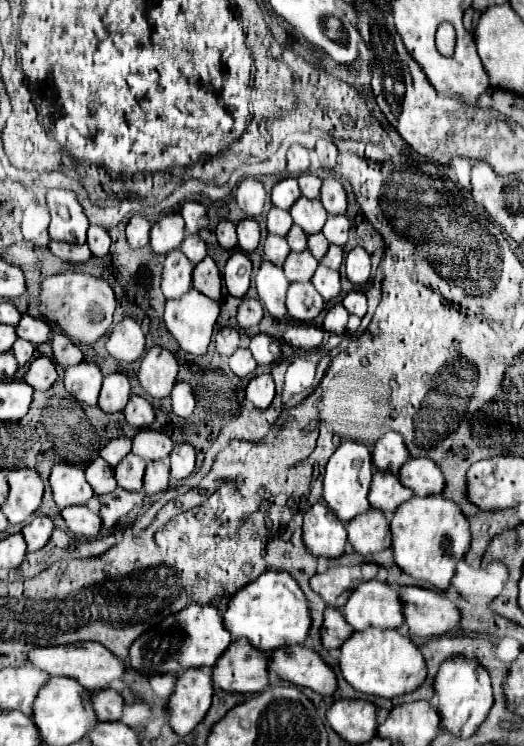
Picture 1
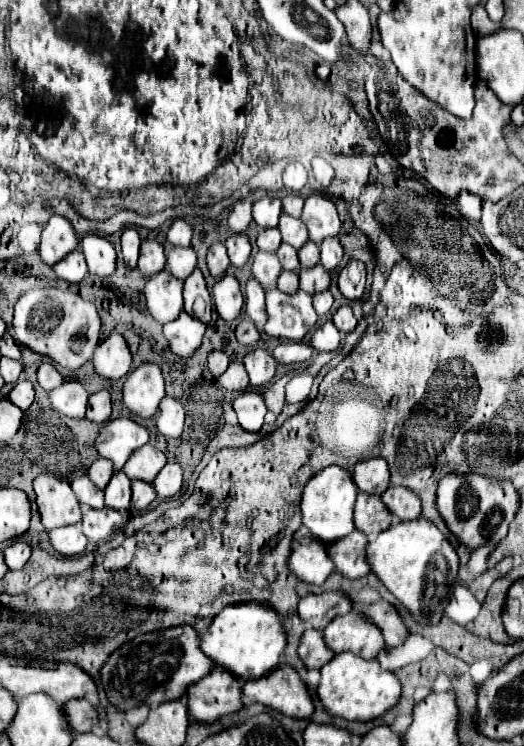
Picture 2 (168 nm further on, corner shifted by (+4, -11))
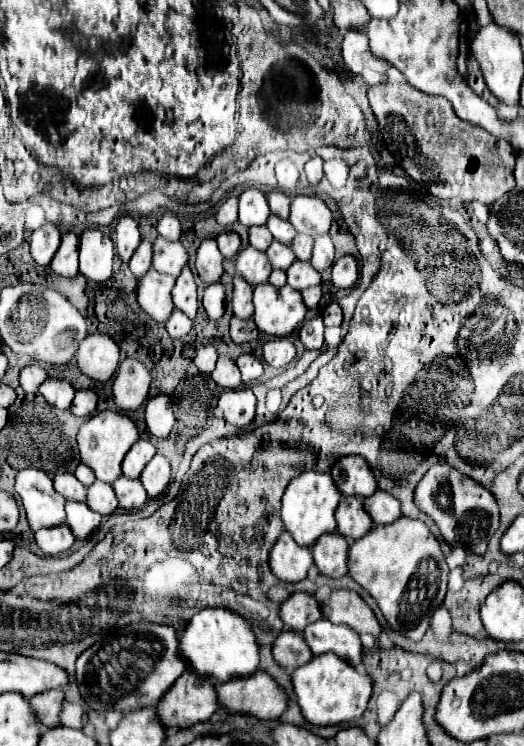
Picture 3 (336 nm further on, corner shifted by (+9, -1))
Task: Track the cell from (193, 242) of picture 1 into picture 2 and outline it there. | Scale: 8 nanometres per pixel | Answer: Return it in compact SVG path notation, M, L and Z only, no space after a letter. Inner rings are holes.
M170 247L166 255L168 271L178 277L186 279L196 269L196 253L192 247Z

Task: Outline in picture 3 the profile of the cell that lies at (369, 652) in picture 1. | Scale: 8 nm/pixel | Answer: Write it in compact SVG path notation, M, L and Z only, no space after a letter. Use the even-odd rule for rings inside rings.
M323 653L319 657L313 657L307 665L301 665L297 671L293 671L291 683L297 703L301 707L301 715L305 717L305 721L317 727L341 725L345 721L359 719L365 713L367 701L373 693L371 677L367 673L357 673L335 653Z

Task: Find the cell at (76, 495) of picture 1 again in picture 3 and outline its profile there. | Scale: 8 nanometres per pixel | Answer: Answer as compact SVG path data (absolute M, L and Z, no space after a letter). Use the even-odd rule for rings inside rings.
M21 469L15 475L15 491L21 497L31 531L57 527L65 521L65 499L55 493L51 477L39 469Z

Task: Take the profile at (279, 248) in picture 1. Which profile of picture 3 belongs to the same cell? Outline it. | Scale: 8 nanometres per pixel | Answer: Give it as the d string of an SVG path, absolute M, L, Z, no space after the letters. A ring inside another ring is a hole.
M245 247L243 251L239 251L235 267L237 267L237 273L245 281L249 281L251 287L265 283L271 273L271 265L269 265L267 255L263 251L253 249L253 247Z

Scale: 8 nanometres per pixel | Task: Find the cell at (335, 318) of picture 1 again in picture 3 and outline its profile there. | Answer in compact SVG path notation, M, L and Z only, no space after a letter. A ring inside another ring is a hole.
M313 317L307 319L299 329L299 339L305 345L305 349L323 349L323 319Z

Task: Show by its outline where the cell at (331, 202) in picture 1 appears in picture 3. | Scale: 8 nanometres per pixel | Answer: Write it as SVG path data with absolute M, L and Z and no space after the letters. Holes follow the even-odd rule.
M295 195L291 199L291 215L289 223L297 233L321 235L331 227L331 211L319 197L311 195Z

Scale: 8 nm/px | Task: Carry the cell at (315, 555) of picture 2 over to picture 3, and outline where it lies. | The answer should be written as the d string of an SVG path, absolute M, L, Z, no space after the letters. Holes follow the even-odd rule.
M283 533L269 553L271 573L279 581L297 583L307 577L307 569L313 565L311 549L299 547L289 533Z

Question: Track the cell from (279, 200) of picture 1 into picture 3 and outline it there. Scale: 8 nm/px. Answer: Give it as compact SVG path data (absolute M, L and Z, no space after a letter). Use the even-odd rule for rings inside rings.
M251 187L239 195L239 223L245 227L265 225L269 219L269 205L265 193Z

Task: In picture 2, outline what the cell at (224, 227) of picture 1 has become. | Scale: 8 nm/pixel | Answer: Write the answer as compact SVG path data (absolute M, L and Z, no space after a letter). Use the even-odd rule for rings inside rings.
M216 241L216 243L208 249L206 261L208 261L208 271L210 271L212 277L220 279L220 277L226 273L226 269L230 267L230 259L228 259L228 253L226 253L226 247L224 247L222 241Z

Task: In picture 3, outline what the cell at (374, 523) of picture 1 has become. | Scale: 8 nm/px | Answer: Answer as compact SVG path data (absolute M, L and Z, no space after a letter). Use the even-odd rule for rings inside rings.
M339 533L321 535L311 547L313 563L317 565L319 573L333 579L347 575L347 549L349 543Z

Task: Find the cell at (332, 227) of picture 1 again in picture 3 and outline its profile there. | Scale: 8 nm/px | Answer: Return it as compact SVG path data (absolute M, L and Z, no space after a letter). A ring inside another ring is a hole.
M321 235L315 237L315 245L313 245L313 257L311 257L311 265L323 273L325 269L329 269L335 261L335 247L333 247L333 239L331 235Z

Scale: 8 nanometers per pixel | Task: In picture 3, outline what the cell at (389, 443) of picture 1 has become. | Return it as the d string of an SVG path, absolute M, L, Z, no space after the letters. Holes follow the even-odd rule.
M347 455L337 457L337 461L331 467L331 477L343 495L355 495L355 497L369 497L375 493L377 483L367 467L365 459L359 455ZM347 475L347 481L345 481Z

